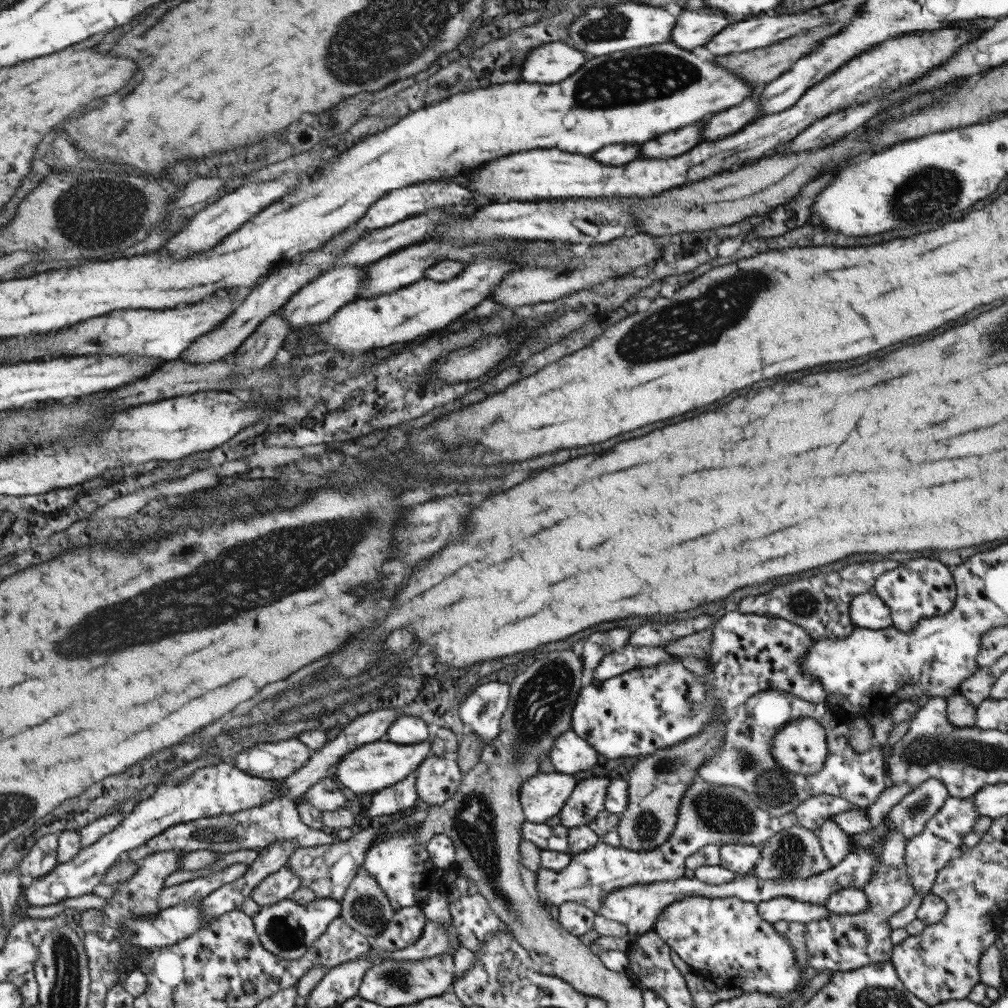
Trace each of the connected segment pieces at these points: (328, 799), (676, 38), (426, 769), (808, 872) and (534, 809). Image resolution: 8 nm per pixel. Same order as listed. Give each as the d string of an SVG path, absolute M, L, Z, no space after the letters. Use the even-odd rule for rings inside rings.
M329 776L312 784L299 797L312 804L320 812L337 810L345 806L347 802L339 786Z
M695 8L689 12L683 10L669 34L669 42L691 51L707 44L721 28L731 22L733 18L725 18L723 12L715 8Z
M433 755L422 760L414 776L419 800L433 806L449 803L451 795L461 785L463 774L456 761Z
M803 827L783 828L776 835L764 840L759 849L758 861L752 866L752 876L761 880L787 879L790 876L806 879L832 867L822 853L817 835Z
M537 772L535 777L530 777L523 781L519 789L518 801L524 814L524 820L537 824L551 822L552 818L558 814L559 809L571 794L576 782L571 775L557 772L551 772L550 774Z

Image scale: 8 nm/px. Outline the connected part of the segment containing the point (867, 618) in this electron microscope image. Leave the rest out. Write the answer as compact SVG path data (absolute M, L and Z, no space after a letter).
M875 592L854 596L849 603L848 611L856 628L880 630L891 626L890 610Z

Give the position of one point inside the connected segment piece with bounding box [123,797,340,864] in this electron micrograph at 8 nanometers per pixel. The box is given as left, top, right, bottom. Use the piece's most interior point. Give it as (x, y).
(254, 828)

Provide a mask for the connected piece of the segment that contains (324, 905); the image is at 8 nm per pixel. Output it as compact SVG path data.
M287 898L269 906L260 906L259 911L251 916L251 920L254 926L253 932L267 952L285 960L295 960L302 956L306 948L311 946L339 913L340 902L332 898L316 898L303 905L295 904Z

